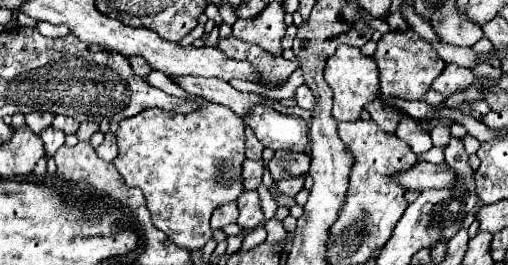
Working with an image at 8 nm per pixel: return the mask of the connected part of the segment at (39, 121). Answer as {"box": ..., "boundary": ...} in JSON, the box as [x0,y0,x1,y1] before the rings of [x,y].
{"box":[25,113,53,135],"boundary":[[[29,113],[29,115],[25,115],[25,121],[33,133],[40,135],[45,127],[52,124],[53,115],[51,113]]]}

